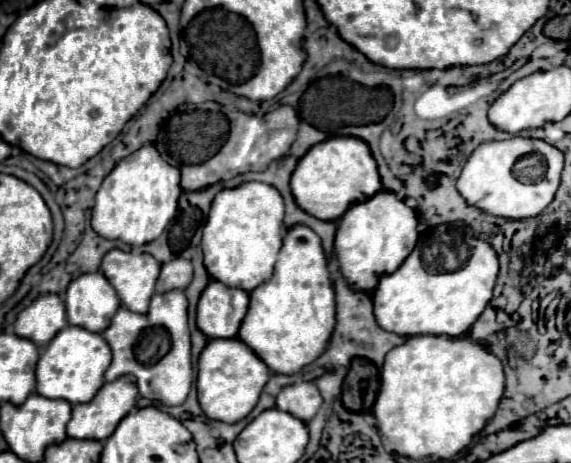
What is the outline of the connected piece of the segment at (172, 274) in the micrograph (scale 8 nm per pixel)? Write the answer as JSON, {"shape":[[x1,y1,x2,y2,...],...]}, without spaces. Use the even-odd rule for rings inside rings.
{"shape":[[177,257,169,263,163,263,161,275,157,279,157,293,173,291,173,289,185,289,191,283,191,277,193,277,191,261]]}

